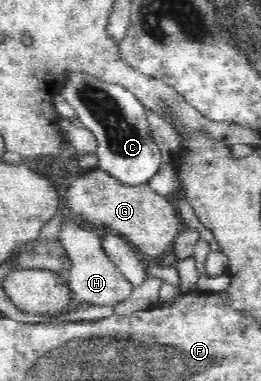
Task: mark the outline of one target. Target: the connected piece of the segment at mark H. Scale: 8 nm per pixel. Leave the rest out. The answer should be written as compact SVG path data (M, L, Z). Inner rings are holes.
M67 217L59 227L59 241L63 244L68 257L72 261L67 284L71 289L73 299L82 304L115 307L117 303L131 298L134 285L122 273L119 273L114 263L107 259L107 256L103 253L103 248L100 246L100 239L101 236L98 236L91 227L80 221L75 221L71 217Z

